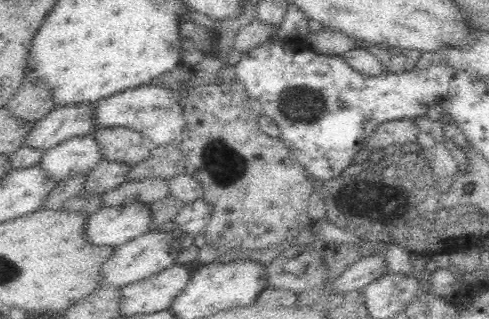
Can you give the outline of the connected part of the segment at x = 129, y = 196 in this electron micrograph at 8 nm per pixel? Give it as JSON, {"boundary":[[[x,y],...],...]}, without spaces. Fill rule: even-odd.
{"boundary":[[[144,178],[140,182],[125,181],[103,193],[100,204],[106,207],[124,206],[134,202],[151,203],[168,195],[168,192],[167,180],[161,178]]]}

